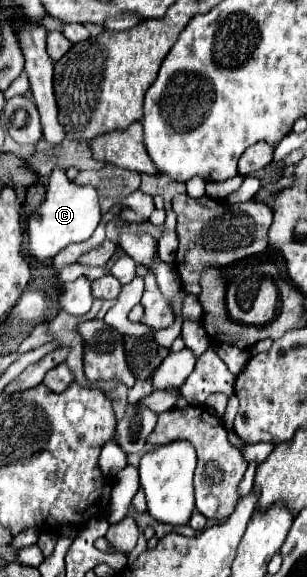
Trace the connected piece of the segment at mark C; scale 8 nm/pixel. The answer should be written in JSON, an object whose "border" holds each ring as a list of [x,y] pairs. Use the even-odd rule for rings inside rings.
{"border":[[[55,167],[55,171],[49,177],[45,203],[37,209],[37,213],[29,219],[27,225],[29,255],[35,259],[51,259],[67,245],[87,241],[97,229],[99,219],[101,219],[101,211],[99,211],[97,191],[93,187],[75,185],[73,181],[67,179],[63,169]]]}

